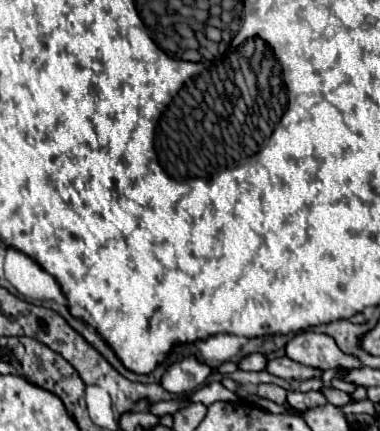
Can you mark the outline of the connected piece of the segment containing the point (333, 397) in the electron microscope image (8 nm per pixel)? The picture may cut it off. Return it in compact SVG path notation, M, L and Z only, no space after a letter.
M323 385L319 391L321 391L321 393L325 395L325 399L327 399L329 403L333 403L333 405L345 405L345 403L351 403L349 395L347 395L347 393L343 393L343 391L337 391L337 389L329 389L327 385Z

